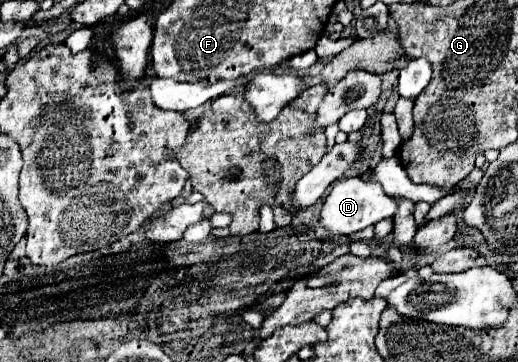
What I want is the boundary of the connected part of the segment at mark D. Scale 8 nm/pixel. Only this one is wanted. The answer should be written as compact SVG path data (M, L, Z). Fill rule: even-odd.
M347 178L333 184L333 190L321 208L321 224L333 234L349 236L371 224L377 224L383 218L391 218L395 212L397 212L395 200L383 192L379 182L365 182L363 178Z

